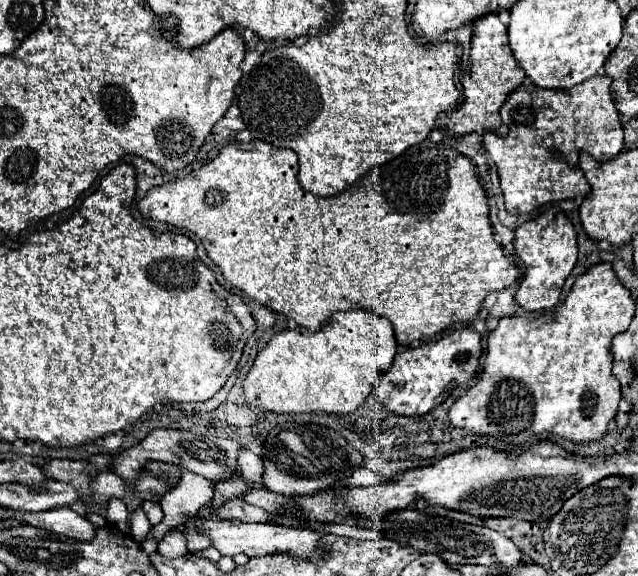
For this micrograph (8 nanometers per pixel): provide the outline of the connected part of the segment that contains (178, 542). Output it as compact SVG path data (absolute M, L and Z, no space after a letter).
M173 531L171 535L163 537L163 541L157 545L157 553L167 557L167 559L187 555L187 545L185 543L187 543L187 539L179 531Z

